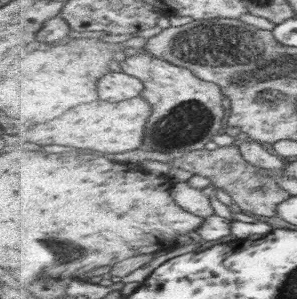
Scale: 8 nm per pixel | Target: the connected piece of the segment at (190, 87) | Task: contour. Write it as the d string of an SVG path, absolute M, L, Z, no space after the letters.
M145 50L136 55L126 57L120 62L120 67L126 74L140 78L144 82L145 89L140 95L152 104L152 115L148 117L146 135L144 135L144 148L142 148L144 151L154 150L154 152L165 152L175 155L200 150L208 142L212 142L212 138L227 129L227 126L224 126L224 120L226 120L224 94L222 94L218 84L200 80L188 68L157 59Z

